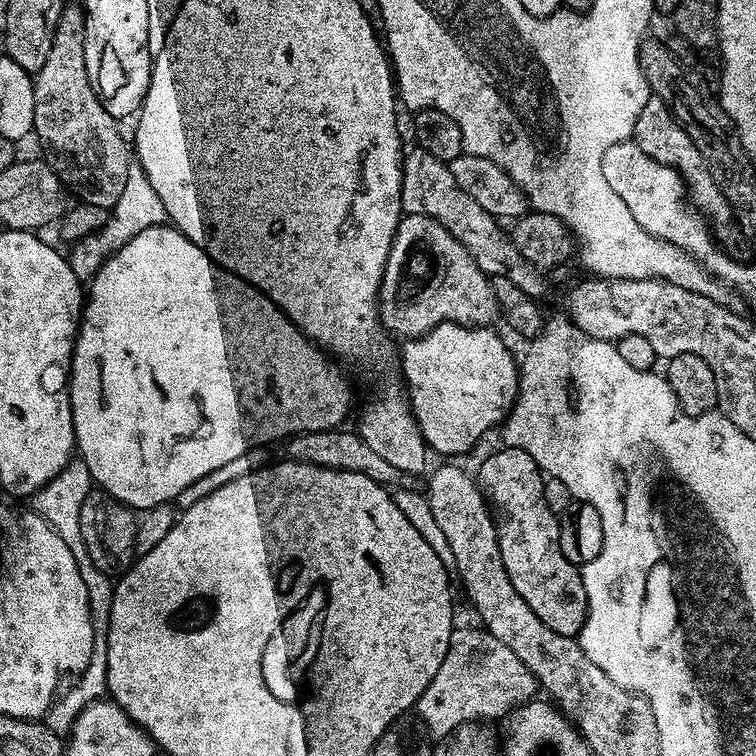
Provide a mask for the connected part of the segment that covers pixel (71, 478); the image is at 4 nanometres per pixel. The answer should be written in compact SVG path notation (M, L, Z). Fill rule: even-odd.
M76 458L73 459L72 463L67 464L47 486L40 489L34 496L34 501L36 500L34 511L66 541L74 554L74 562L78 562L78 570L88 587L92 625L94 626L94 650L90 654L90 662L82 675L73 683L76 685L73 688L68 690L66 688L61 691L58 699L48 710L46 717L48 729L61 738L71 737L79 715L108 692L108 627L110 626L114 580L109 573L98 570L98 566L94 566L94 562L82 542L82 530L80 529L82 502L86 502L86 498L93 491L94 481L90 470L86 467L83 460Z

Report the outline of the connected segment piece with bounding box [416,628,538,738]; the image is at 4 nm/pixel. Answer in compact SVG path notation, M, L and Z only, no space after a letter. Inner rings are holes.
M468 628L462 629L460 634L467 639L463 643L449 641L438 673L416 703L419 719L424 721L433 737L449 737L458 727L482 722L484 718L505 717L512 709L533 699L538 692L536 677L512 648L497 640L486 648L481 634L476 632L471 636Z

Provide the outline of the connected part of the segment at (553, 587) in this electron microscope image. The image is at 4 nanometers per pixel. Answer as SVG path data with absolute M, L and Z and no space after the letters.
M508 446L501 447L500 452L485 458L484 465L481 466L480 472L478 471L478 480L483 491L490 497L490 504L494 509L496 532L500 535L500 549L504 565L508 572L520 572L520 576L512 578L516 589L530 607L533 604L540 604L538 618L542 618L542 622L546 622L558 634L575 637L587 618L587 591L583 586L581 569L577 565L572 565L575 563L569 559L565 549L560 546L561 521L556 520L553 505L550 503L548 507L544 508L544 505L550 502L548 492L540 496L541 490L546 488L545 473L539 465L532 468L532 464L536 460L534 457L527 460L527 457L520 456L520 448L517 452L511 452Z

